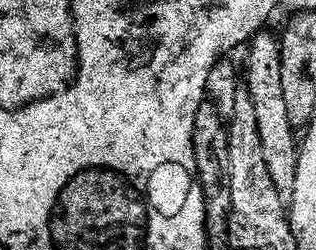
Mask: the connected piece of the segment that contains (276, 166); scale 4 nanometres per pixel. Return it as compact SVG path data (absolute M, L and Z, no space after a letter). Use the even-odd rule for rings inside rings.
M261 28L252 35L246 49L248 49L248 81L246 81L246 87L253 100L265 166L276 184L282 184L282 182L288 184L291 183L295 174L297 147L294 142L292 144L292 133L294 132L288 121L286 100L282 96L280 44L277 35L272 35L268 28Z

